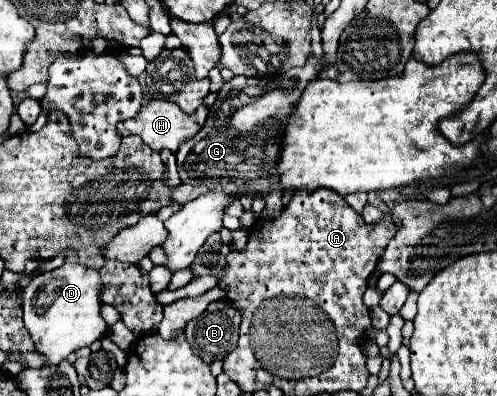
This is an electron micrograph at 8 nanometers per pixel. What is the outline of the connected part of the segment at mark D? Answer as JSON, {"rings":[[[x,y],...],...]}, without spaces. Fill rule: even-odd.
{"rings":[[[64,263],[58,269],[44,271],[42,275],[34,277],[30,285],[22,291],[24,325],[32,335],[36,351],[48,357],[46,363],[58,365],[76,349],[90,347],[96,339],[106,335],[108,325],[100,315],[102,307],[100,293],[102,293],[100,273],[76,263]]]}

